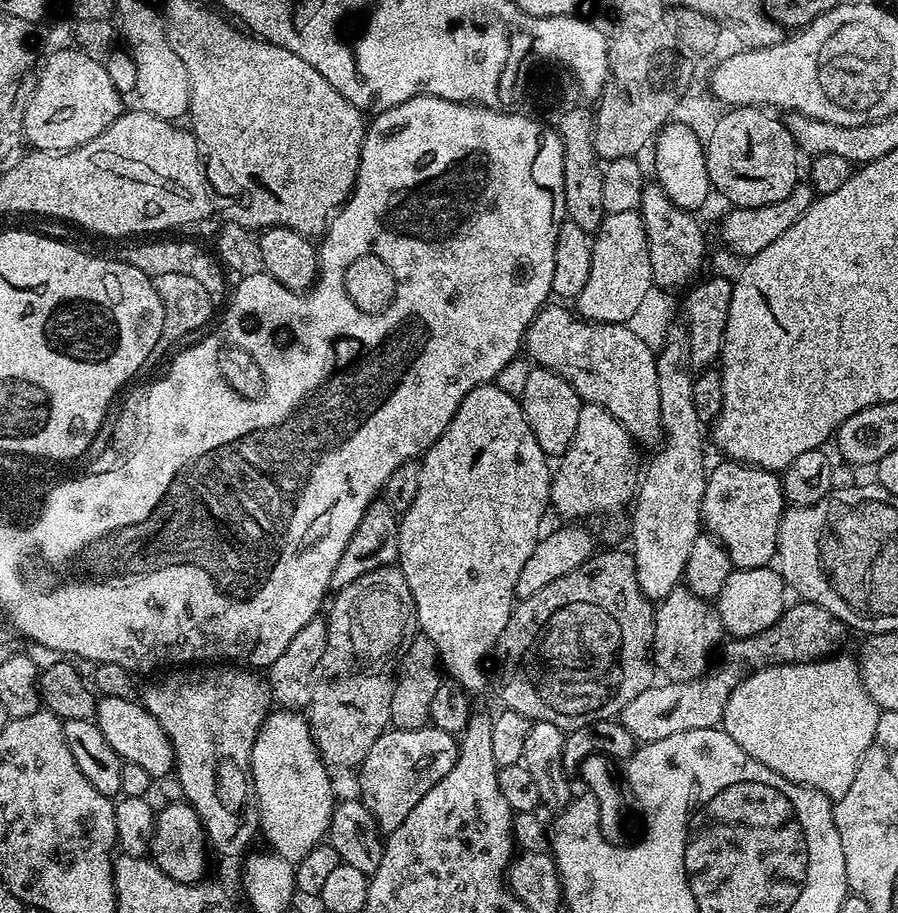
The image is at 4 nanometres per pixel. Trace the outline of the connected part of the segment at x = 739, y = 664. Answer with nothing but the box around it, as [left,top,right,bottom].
[618,602,845,742]

